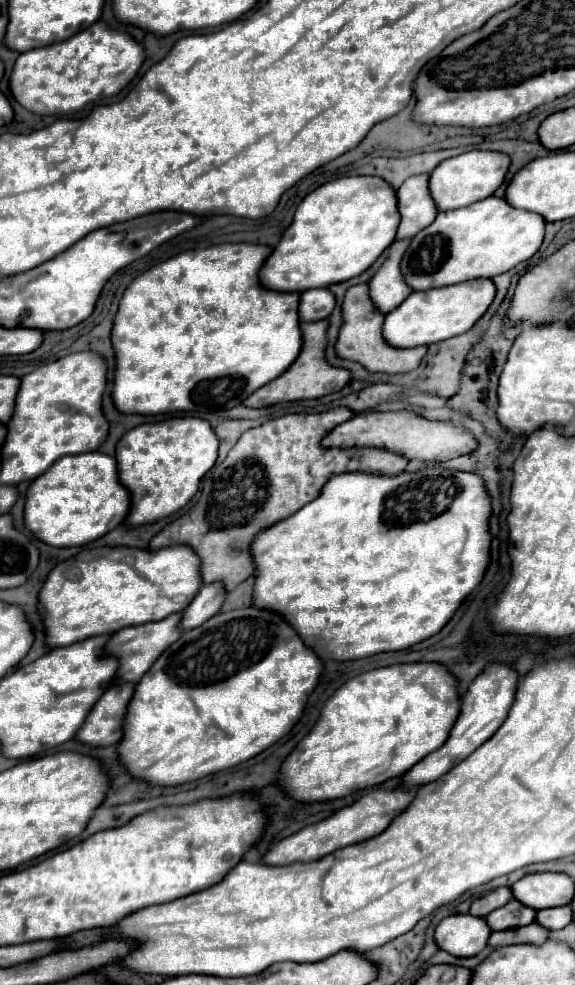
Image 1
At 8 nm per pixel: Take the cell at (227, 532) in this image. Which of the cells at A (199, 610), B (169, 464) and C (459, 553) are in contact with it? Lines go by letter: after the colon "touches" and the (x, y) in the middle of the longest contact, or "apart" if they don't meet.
A: touches (218, 582)
B: touches (204, 475)
C: touches (312, 500)

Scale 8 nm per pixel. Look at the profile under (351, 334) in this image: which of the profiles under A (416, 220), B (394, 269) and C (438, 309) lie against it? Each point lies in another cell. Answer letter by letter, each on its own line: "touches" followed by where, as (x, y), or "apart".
A: apart
B: touches (373, 301)
C: touches (396, 346)

